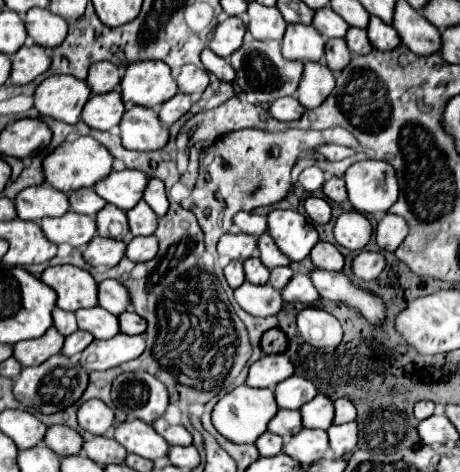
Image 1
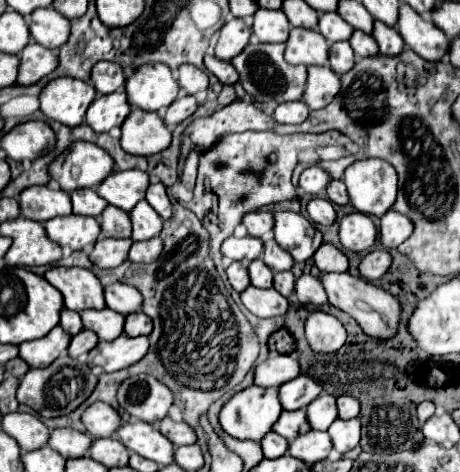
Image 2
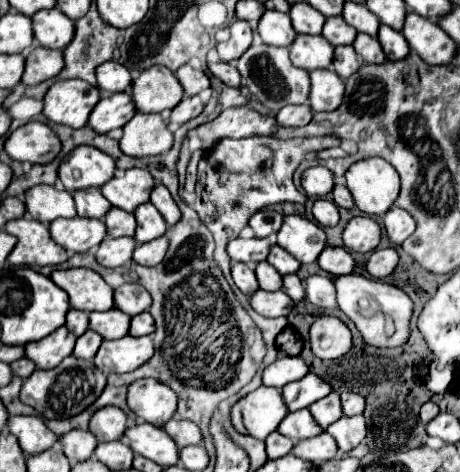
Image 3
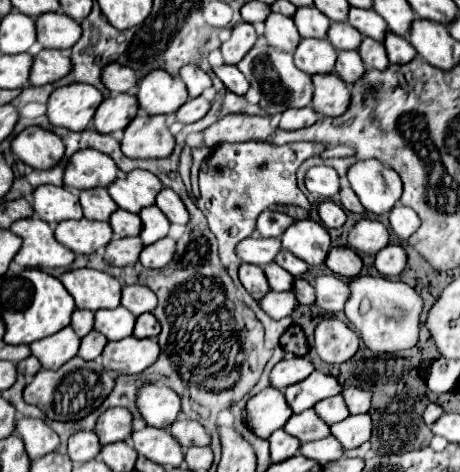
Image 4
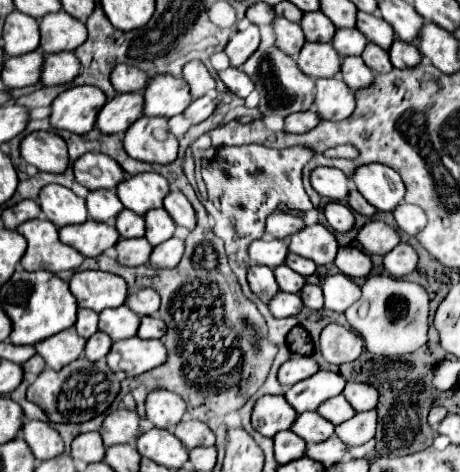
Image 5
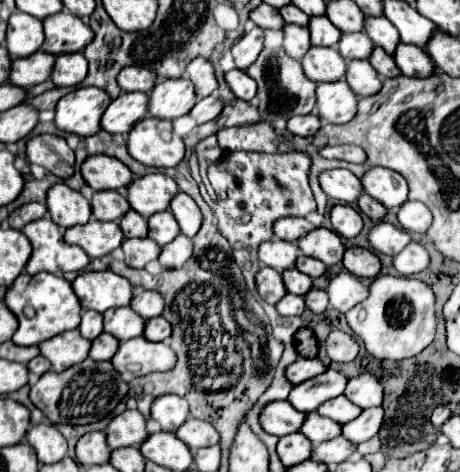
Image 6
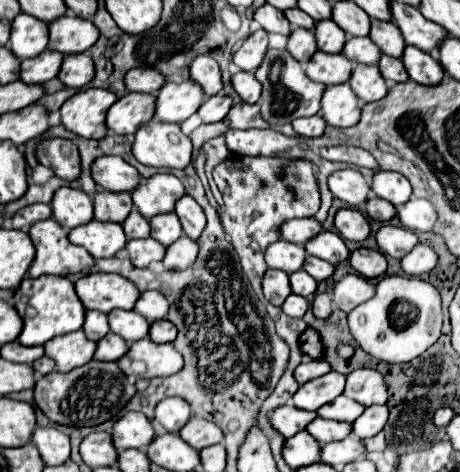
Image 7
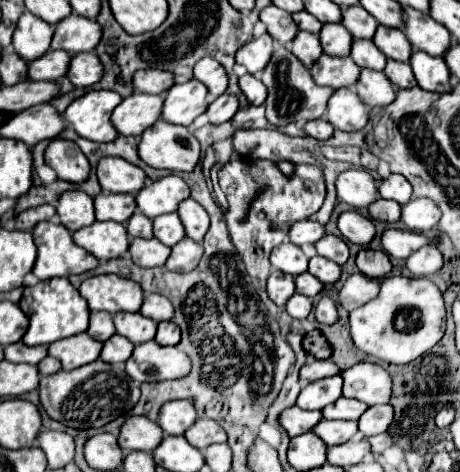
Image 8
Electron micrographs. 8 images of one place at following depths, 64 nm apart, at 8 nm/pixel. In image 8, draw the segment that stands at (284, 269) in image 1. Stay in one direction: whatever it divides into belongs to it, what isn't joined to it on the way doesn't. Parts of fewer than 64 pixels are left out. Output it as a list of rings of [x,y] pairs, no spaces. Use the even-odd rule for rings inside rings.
[[[322,296],[320,302],[314,308],[314,314],[316,314],[318,322],[322,322],[322,324],[334,324],[336,318],[338,318],[336,302],[332,298],[328,298],[328,296]]]

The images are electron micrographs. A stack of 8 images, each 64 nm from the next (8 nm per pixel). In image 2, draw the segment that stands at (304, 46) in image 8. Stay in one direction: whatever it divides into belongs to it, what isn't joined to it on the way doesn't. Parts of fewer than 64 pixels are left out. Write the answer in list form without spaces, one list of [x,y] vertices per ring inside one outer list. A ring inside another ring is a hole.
[[[258,8],[254,14],[252,32],[260,42],[284,42],[288,38],[288,20],[284,20],[284,12]]]

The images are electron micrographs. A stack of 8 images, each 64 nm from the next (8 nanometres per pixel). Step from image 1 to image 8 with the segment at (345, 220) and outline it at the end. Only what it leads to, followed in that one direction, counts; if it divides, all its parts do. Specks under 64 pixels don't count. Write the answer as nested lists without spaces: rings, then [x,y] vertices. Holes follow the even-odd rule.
[[[390,228],[390,230],[384,230],[384,234],[382,234],[382,248],[392,258],[402,258],[404,260],[412,252],[422,248],[424,244],[428,244],[424,234],[410,232],[410,230]]]

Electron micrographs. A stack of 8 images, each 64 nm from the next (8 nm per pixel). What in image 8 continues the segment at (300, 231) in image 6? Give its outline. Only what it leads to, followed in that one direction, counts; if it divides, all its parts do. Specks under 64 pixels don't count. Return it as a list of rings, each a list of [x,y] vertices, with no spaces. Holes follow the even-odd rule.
[[[300,220],[294,222],[288,230],[288,238],[290,242],[294,242],[296,246],[302,244],[314,244],[316,240],[320,240],[324,236],[324,226],[314,222],[314,220]]]

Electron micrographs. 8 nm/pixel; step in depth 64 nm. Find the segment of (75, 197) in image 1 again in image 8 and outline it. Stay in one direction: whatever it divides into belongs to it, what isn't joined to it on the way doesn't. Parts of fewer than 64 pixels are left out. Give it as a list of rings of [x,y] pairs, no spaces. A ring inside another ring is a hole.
[[[98,194],[94,198],[96,220],[126,222],[136,212],[136,202],[132,194]]]

